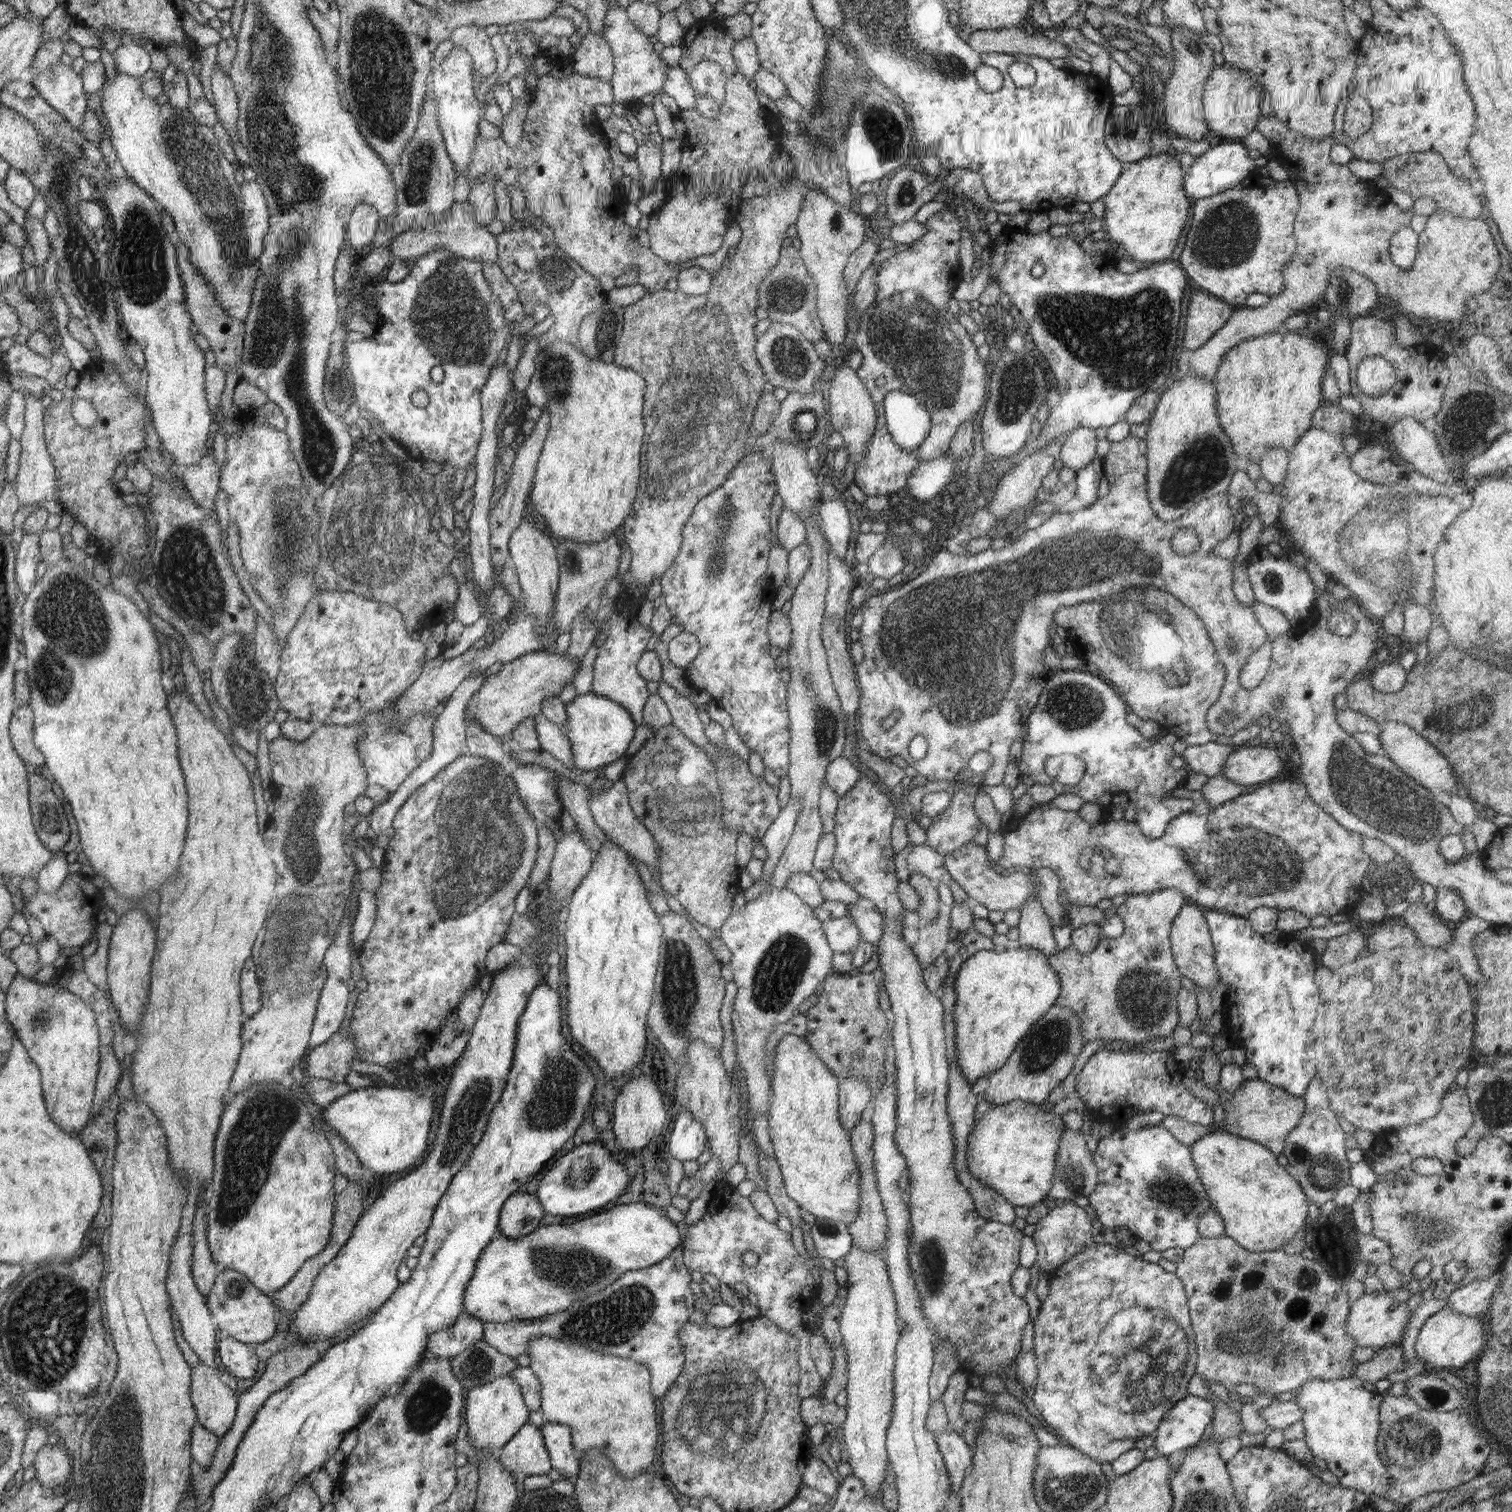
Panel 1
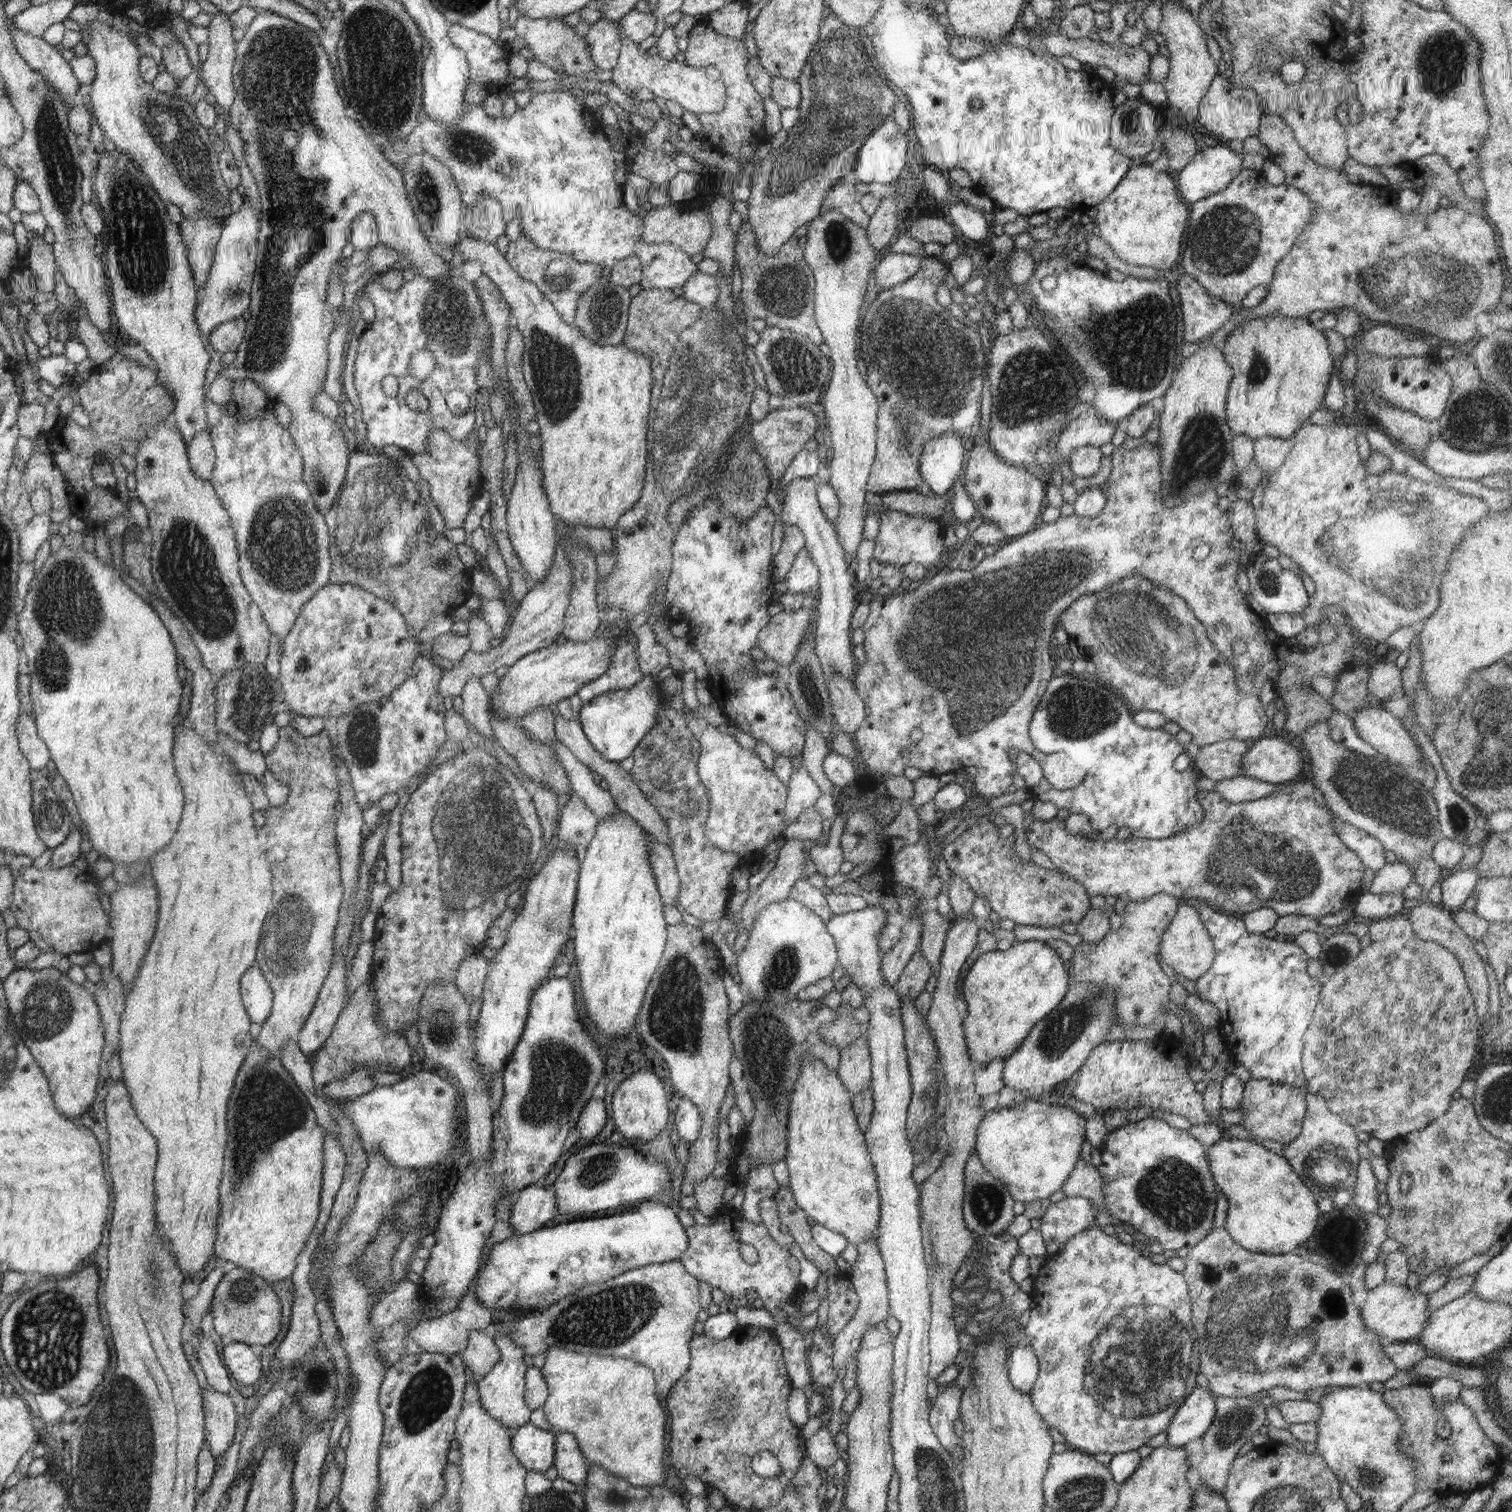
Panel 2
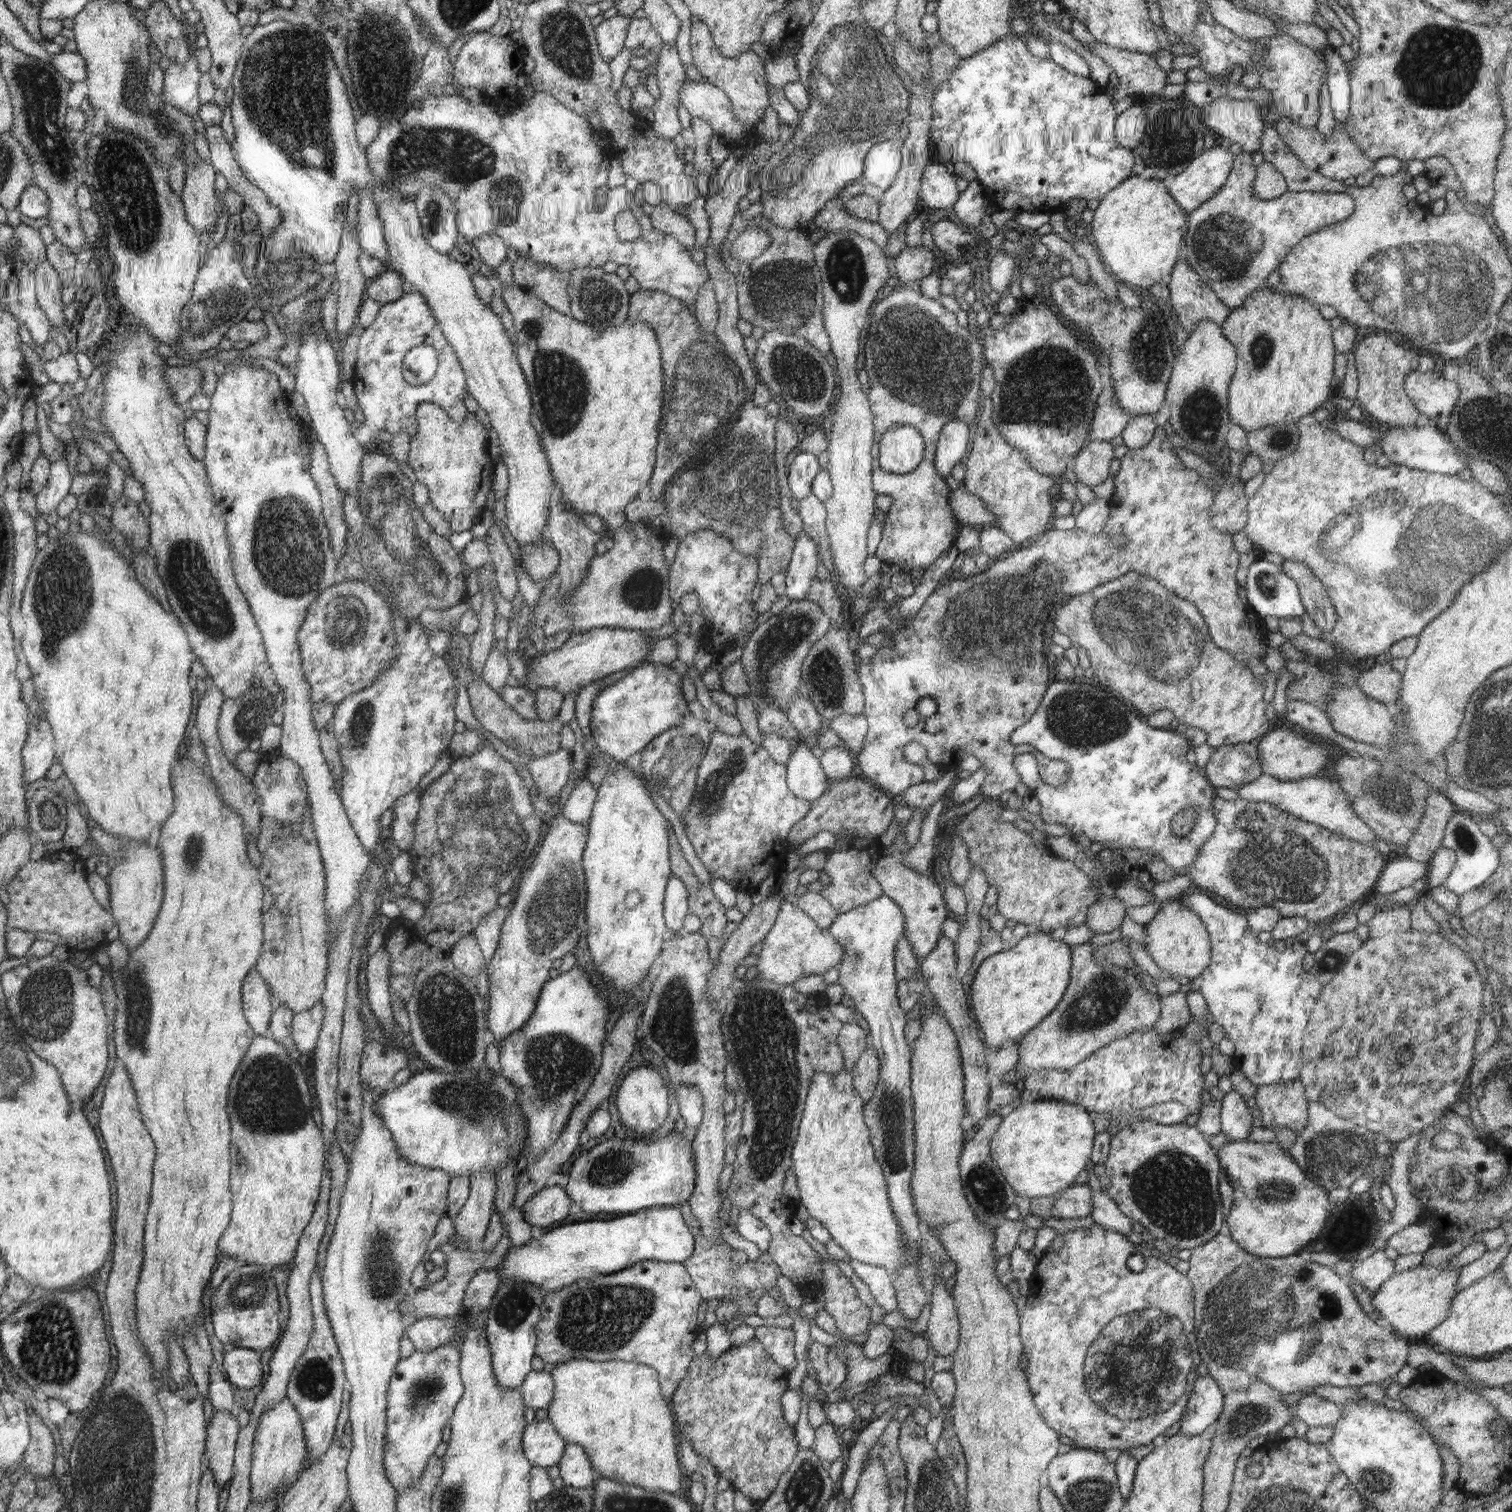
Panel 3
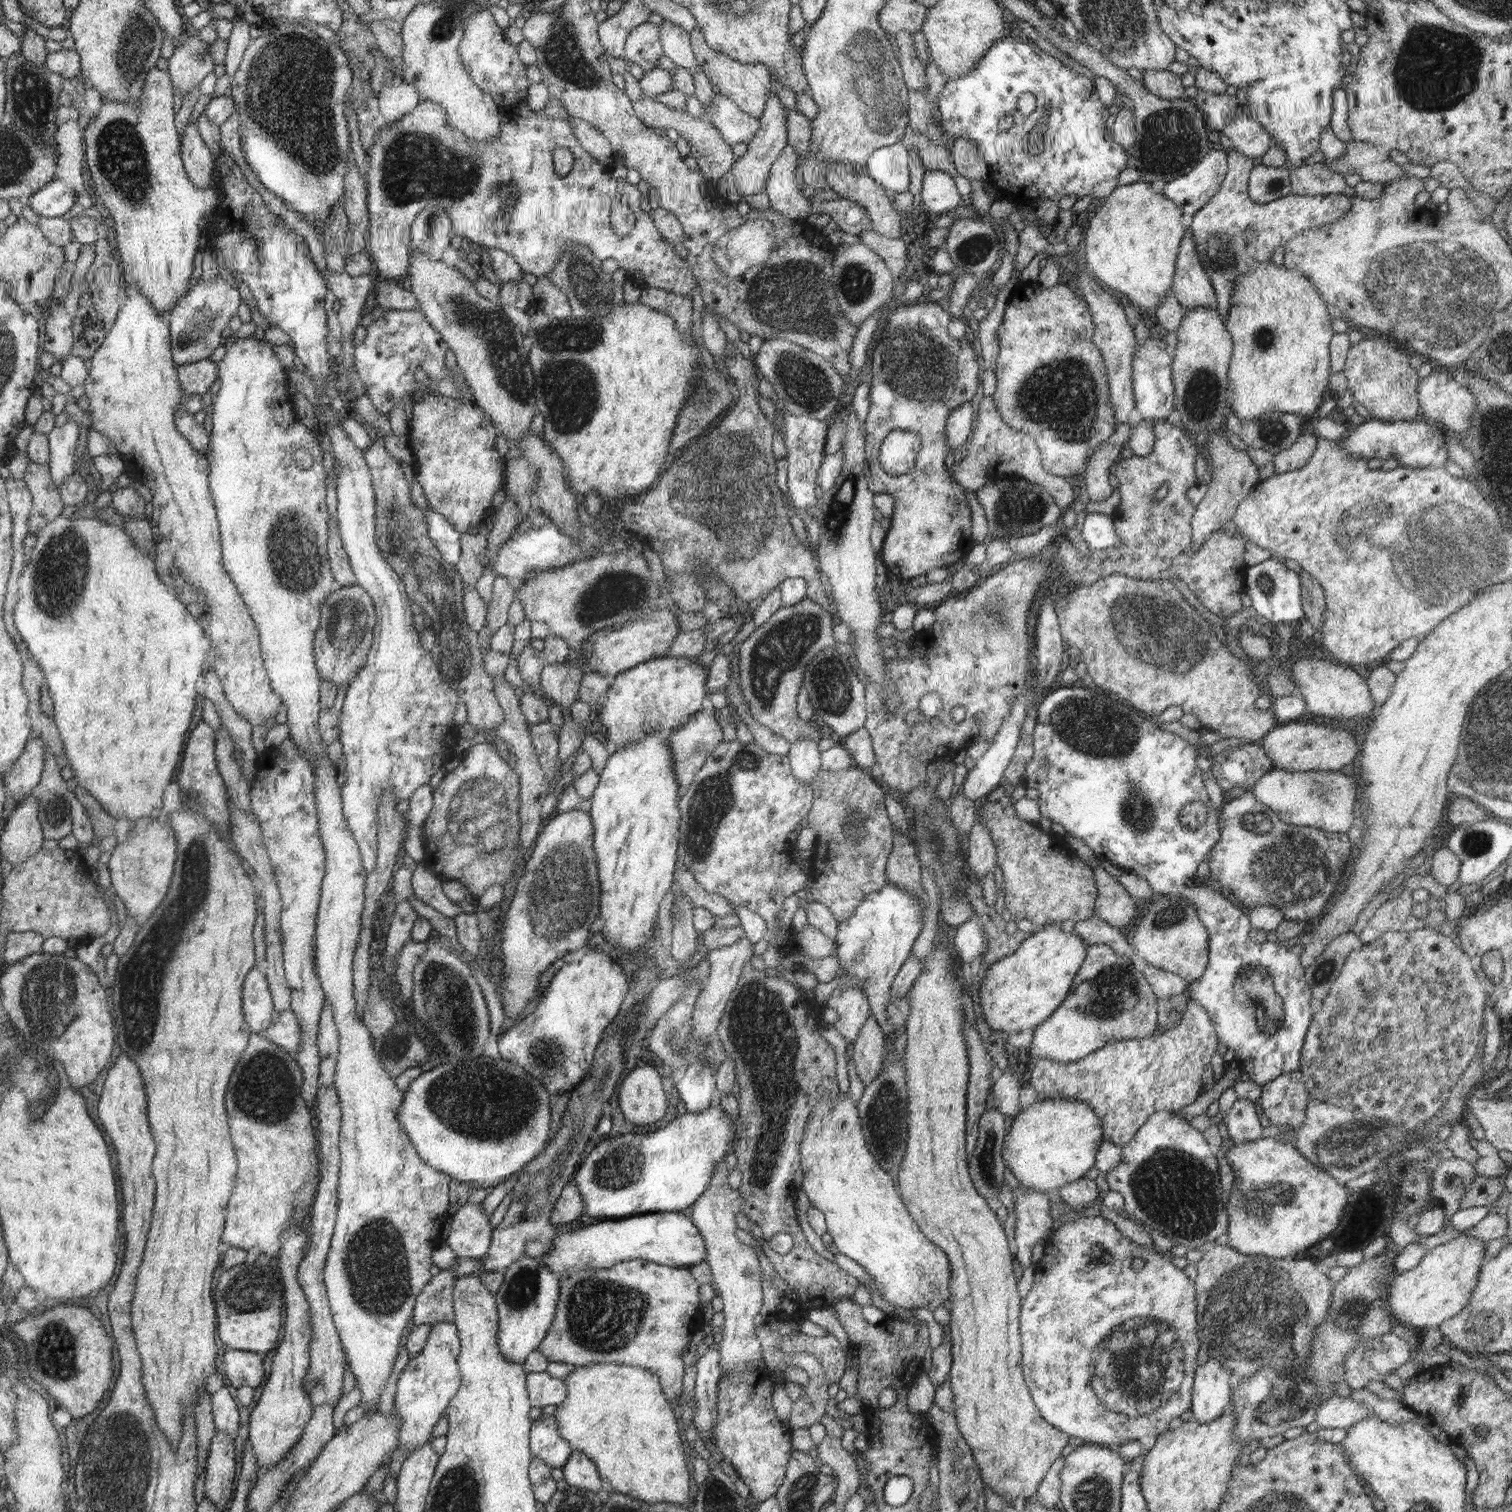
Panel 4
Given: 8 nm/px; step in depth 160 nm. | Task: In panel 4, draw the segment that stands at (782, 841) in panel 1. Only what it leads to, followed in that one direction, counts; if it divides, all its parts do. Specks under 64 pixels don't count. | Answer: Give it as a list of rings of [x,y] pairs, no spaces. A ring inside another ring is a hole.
[[[811,738],[792,742],[787,755],[791,760],[793,775],[801,780],[802,784],[812,785],[822,764],[818,742]]]

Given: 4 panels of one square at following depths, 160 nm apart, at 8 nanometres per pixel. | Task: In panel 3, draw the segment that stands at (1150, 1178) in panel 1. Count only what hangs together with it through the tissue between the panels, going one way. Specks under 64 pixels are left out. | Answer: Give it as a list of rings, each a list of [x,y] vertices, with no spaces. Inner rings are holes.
[[[1134,1122],[1111,1137],[1105,1165],[1110,1178],[1107,1196],[1131,1221],[1140,1222],[1145,1233],[1166,1240],[1173,1249],[1196,1248],[1225,1230],[1217,1152],[1195,1126]]]

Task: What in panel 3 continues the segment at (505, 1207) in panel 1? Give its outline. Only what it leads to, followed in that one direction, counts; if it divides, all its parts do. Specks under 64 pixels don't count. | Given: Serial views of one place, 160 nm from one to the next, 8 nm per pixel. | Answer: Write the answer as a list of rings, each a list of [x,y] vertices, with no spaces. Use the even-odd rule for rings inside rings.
[[[560,1186],[542,1188],[542,1191],[526,1201],[522,1213],[524,1220],[543,1229],[554,1222],[562,1222],[568,1215],[572,1198]]]

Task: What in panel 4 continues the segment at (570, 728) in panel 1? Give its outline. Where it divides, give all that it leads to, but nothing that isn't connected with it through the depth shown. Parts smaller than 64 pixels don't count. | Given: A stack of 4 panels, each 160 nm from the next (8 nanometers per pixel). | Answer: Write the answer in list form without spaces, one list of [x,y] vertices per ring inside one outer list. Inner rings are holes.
[[[659,657],[615,675],[613,686],[609,686],[600,702],[602,708],[598,714],[606,730],[606,748],[610,754],[640,742],[650,732],[671,732],[685,727],[702,710],[708,668],[698,665],[696,659]]]

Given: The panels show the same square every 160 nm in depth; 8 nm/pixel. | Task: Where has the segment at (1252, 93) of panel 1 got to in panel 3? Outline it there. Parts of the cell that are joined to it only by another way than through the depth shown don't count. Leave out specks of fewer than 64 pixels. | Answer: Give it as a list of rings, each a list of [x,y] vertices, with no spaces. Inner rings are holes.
[[[1222,96],[1203,108],[1201,122],[1223,139],[1241,144],[1243,152],[1250,154],[1258,152],[1264,136],[1263,114],[1253,99],[1230,100]]]

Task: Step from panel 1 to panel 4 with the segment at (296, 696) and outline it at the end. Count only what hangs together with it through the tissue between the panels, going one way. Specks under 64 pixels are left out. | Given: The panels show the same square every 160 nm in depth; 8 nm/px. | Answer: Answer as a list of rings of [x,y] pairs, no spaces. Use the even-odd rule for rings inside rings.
[[[361,585],[344,586],[329,597],[321,608],[322,620],[315,642],[317,668],[321,680],[336,686],[350,684],[368,662],[373,647],[373,628],[377,624],[376,602]]]

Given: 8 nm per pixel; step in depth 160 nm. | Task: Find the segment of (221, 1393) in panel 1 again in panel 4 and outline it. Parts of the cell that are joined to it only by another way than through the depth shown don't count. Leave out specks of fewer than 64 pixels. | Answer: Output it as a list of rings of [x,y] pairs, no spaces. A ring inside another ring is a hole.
[[[217,1430],[208,1447],[205,1496],[220,1510],[228,1504],[234,1492],[236,1476],[234,1443],[234,1436]]]

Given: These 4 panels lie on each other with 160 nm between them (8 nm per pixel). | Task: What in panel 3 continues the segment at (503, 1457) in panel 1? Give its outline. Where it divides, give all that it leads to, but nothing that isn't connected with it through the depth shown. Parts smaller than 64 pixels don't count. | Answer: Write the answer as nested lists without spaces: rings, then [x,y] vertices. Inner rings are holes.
[[[549,1418],[535,1419],[526,1424],[524,1436],[525,1456],[534,1466],[548,1468],[561,1462],[567,1441]]]

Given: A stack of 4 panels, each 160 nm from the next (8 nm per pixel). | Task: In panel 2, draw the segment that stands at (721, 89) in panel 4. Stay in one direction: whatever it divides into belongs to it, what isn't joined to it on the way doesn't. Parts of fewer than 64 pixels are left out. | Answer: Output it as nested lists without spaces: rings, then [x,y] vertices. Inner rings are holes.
[[[697,25],[690,31],[684,54],[686,65],[694,68],[715,66],[721,72],[727,87],[728,103],[725,105],[725,110],[699,116],[699,122],[708,137],[709,146],[722,154],[729,154],[736,163],[747,164],[751,170],[760,165],[764,160],[756,158],[756,148],[760,144],[764,145],[764,142],[760,140],[764,136],[764,100],[754,89],[746,70],[750,55],[744,45],[744,39],[733,39],[718,34],[711,25]]]

